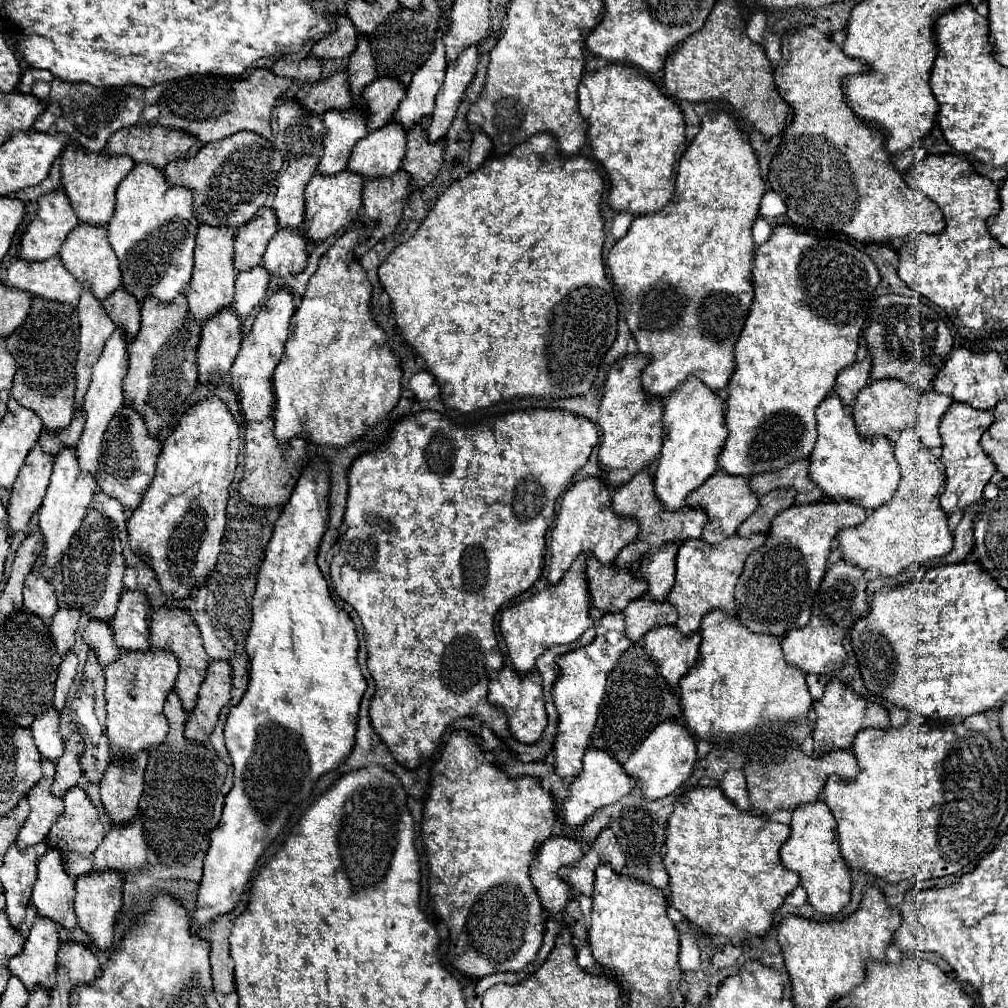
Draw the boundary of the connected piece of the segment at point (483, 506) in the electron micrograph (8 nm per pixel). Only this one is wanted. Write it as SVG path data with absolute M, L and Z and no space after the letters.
M562 409L512 411L512 413L502 415L502 417L499 415L484 419L476 425L458 425L456 421L452 421L450 417L446 417L438 411L418 411L418 413L408 413L406 417L402 417L392 427L390 435L378 447L372 447L354 459L350 473L348 473L348 503L346 503L346 513L344 513L344 535L340 537L338 553L334 555L334 559L330 563L330 573L332 573L332 583L334 583L336 593L340 595L340 599L344 599L346 603L350 603L356 609L356 613L360 615L362 625L364 625L366 649L368 649L368 671L372 673L372 677L376 681L376 693L370 699L372 727L380 735L380 739L388 745L388 749L392 751L396 761L402 763L404 767L416 769L420 763L424 763L438 747L444 729L454 719L464 717L464 715L472 715L472 717L478 717L480 721L484 721L512 751L516 751L518 755L526 755L532 761L542 761L546 757L546 753L552 749L554 737L556 737L556 725L558 725L558 711L552 709L552 695L550 695L552 683L558 677L554 657L590 643L594 639L594 629L586 631L586 635L576 643L556 645L550 651L544 651L544 655L542 655L542 679L544 679L544 693L546 693L548 725L546 725L542 737L532 745L524 745L513 738L508 729L506 713L502 711L502 707L488 703L486 695L488 695L490 673L496 669L492 669L490 663L488 663L488 669L476 667L478 663L474 663L474 661L490 661L490 659L466 659L466 657L502 657L498 651L498 641L496 641L496 633L494 633L494 615L506 601L524 593L542 575L544 553L546 553L544 535L546 535L546 529L554 521L556 497L564 489L568 489L574 475L586 465L598 439L600 439L600 431L590 419L562 411Z

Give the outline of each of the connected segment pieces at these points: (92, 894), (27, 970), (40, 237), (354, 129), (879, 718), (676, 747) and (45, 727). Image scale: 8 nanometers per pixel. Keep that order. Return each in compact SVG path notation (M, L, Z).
M92 871L76 879L76 897L74 897L76 917L80 927L94 939L100 949L108 949L114 937L116 913L122 907L122 875L116 871Z
M36 915L24 949L10 959L10 973L16 975L28 987L28 991L32 991L38 983L42 983L46 989L52 989L56 983L58 943L60 939L56 923Z
M52 191L38 197L36 219L26 227L18 257L40 261L58 255L62 243L76 225L78 217L64 191Z
M356 101L346 111L328 111L324 113L324 155L316 173L334 175L346 169L352 147L368 133L366 129L366 113L362 111L362 103Z
M832 679L826 685L826 691L824 691L822 699L814 701L814 711L818 715L814 731L812 731L812 735L814 735L814 753L816 755L824 755L824 753L834 751L834 749L850 749L854 735L858 731L866 729L866 727L878 727L878 729L888 729L890 727L888 711L882 705L866 701L862 695L852 691L840 679Z
M672 719L670 723L660 723L648 739L628 757L624 763L624 769L628 775L638 779L646 799L660 799L670 795L674 789L678 789L694 771L696 765L696 739L694 735L680 723L678 719Z
M50 707L46 713L38 715L30 727L34 733L34 743L38 751L42 753L44 759L50 759L50 761L58 761L58 757L62 755L64 743L58 731L58 723L60 723L60 713L58 709Z

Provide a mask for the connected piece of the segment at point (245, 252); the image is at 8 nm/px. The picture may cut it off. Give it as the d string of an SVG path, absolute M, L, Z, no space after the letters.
M272 209L262 211L256 219L248 221L246 227L238 227L236 241L234 241L234 265L238 271L246 271L262 263L262 255L266 251L268 241L278 231L276 215Z

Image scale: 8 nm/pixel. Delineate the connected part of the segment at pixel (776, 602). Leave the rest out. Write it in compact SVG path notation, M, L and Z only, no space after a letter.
M830 499L810 505L792 505L776 515L764 545L752 551L738 579L738 619L754 633L784 635L792 627L804 627L810 621L810 607L826 573L830 541L838 531L862 523L866 515L864 507L856 507L856 503L836 503Z

